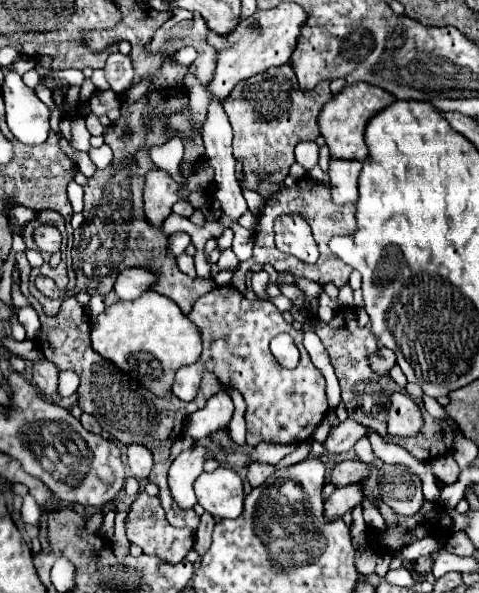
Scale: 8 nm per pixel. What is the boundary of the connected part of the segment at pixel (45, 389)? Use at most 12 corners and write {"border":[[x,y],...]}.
{"border":[[47,359],[33,363],[41,395],[59,395],[59,369]]}

